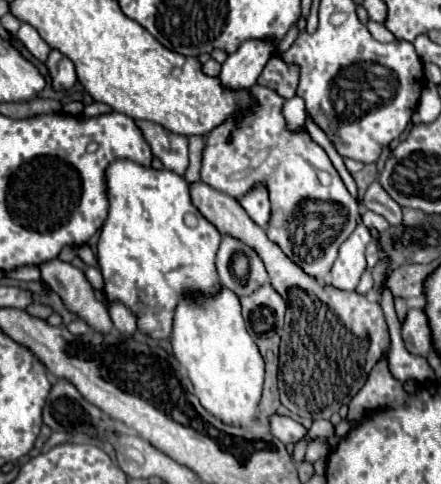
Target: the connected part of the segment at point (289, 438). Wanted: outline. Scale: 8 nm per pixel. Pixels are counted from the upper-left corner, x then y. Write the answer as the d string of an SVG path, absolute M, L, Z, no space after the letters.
M274 415L270 419L270 425L272 425L272 435L278 437L282 443L298 443L308 433L304 425L300 425L298 421L290 417L282 417L282 415Z

